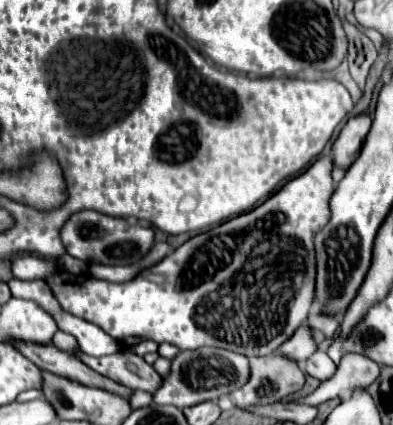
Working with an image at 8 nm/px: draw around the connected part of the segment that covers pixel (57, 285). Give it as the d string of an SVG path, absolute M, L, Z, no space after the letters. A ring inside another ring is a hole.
M324 154L320 156L304 174L288 180L276 194L272 194L264 204L256 206L254 210L236 216L204 234L198 234L194 238L190 238L188 242L184 242L180 248L176 248L176 252L168 254L160 264L154 264L150 268L140 270L132 280L116 284L116 282L108 282L108 280L100 280L94 276L74 276L70 272L66 272L64 268L56 268L52 274L48 274L44 280L48 282L48 286L52 288L52 292L56 294L58 302L62 304L62 308L70 314L76 314L96 326L100 326L108 336L112 336L118 342L124 344L134 344L136 340L154 340L158 344L168 342L178 346L180 350L196 350L200 346L216 346L216 348L226 348L226 350L234 350L238 354L244 356L266 356L276 352L290 336L296 328L300 328L306 322L308 310L314 302L314 292L316 292L316 252L314 252L314 236L318 230L322 230L328 220L330 220L330 196L334 194L334 180L332 180L332 168L334 168L334 160L332 154Z

